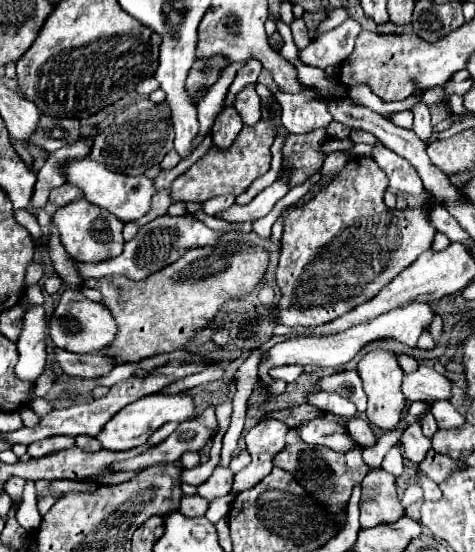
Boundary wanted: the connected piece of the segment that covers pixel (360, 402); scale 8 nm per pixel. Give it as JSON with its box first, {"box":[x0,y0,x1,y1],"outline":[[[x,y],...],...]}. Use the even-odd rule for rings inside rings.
{"box":[318,372,366,414],"outline":[[[338,372],[332,376],[326,376],[322,382],[318,382],[318,388],[324,392],[336,392],[352,400],[362,414],[366,410],[366,394],[362,390],[362,380],[356,372]]]}

